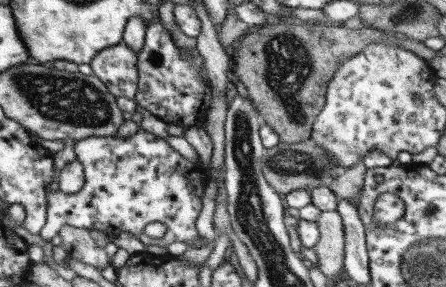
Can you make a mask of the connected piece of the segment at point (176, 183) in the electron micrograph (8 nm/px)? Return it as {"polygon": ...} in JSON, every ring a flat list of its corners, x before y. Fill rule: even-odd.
{"polygon":[[138,129,125,138,89,136,76,140,70,149,81,163,84,184,73,195,61,190,46,193,45,221,39,233,43,241,49,243,62,225,97,230,111,237,125,231,145,245,161,247,173,241,200,241,194,223,203,197,198,184,201,168,171,149,164,138],[153,221,166,225,165,234,157,238,143,234,143,227]]}

